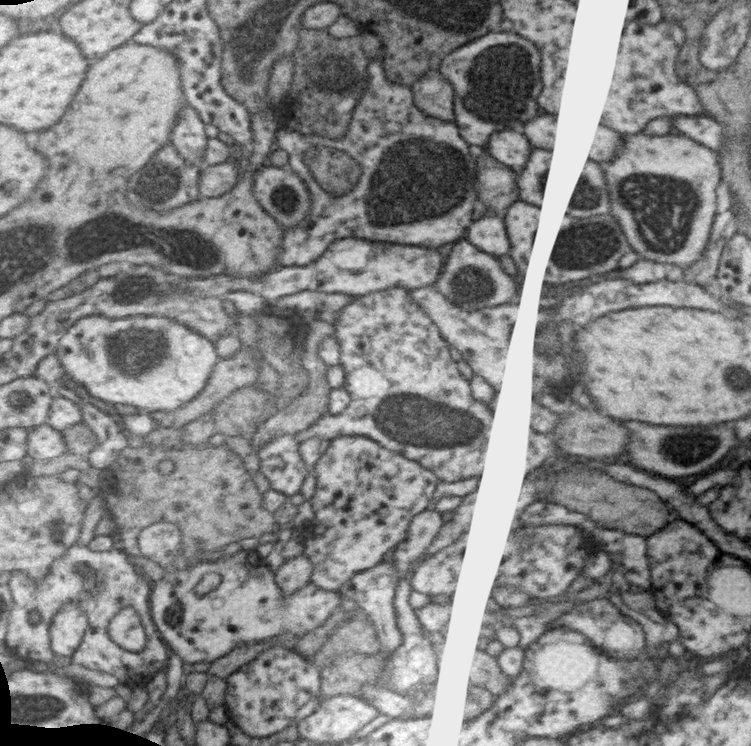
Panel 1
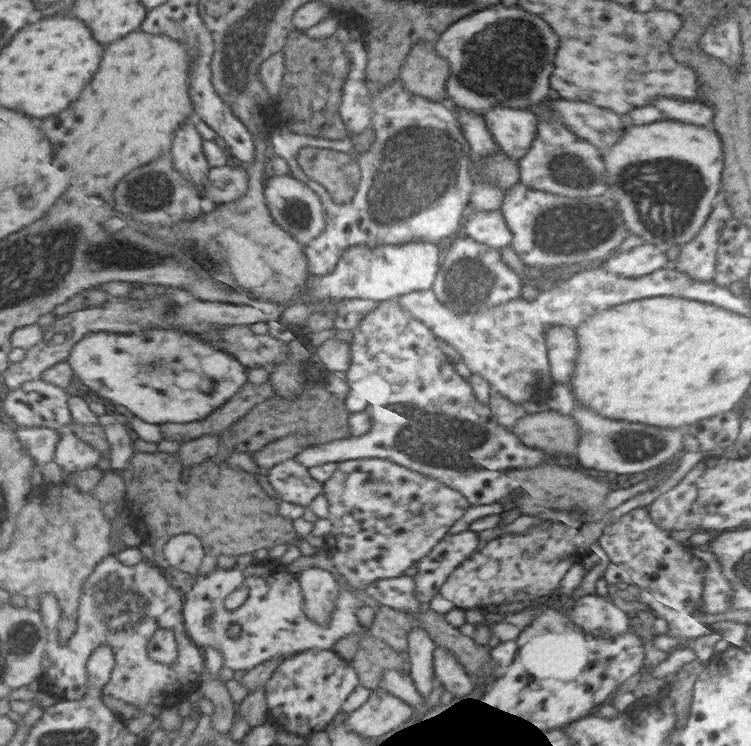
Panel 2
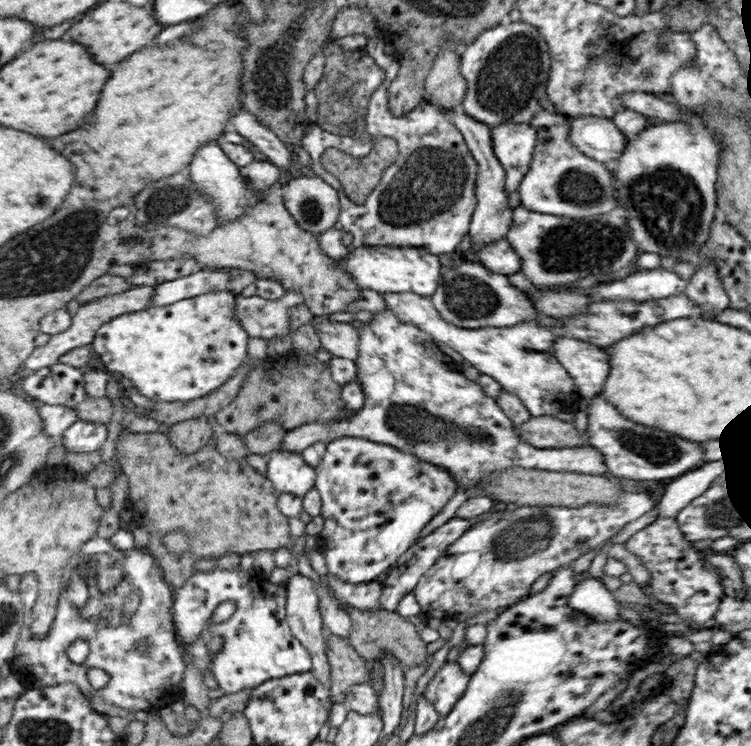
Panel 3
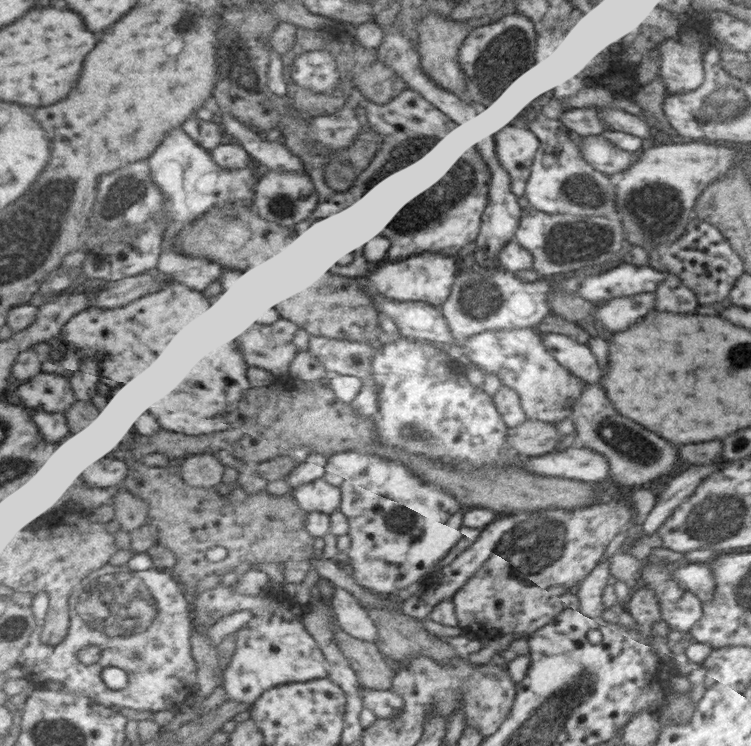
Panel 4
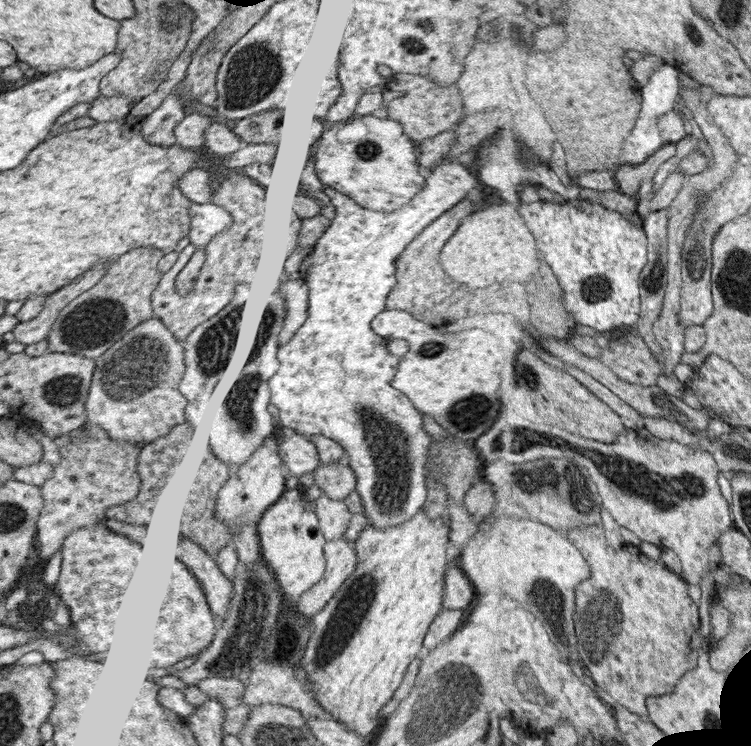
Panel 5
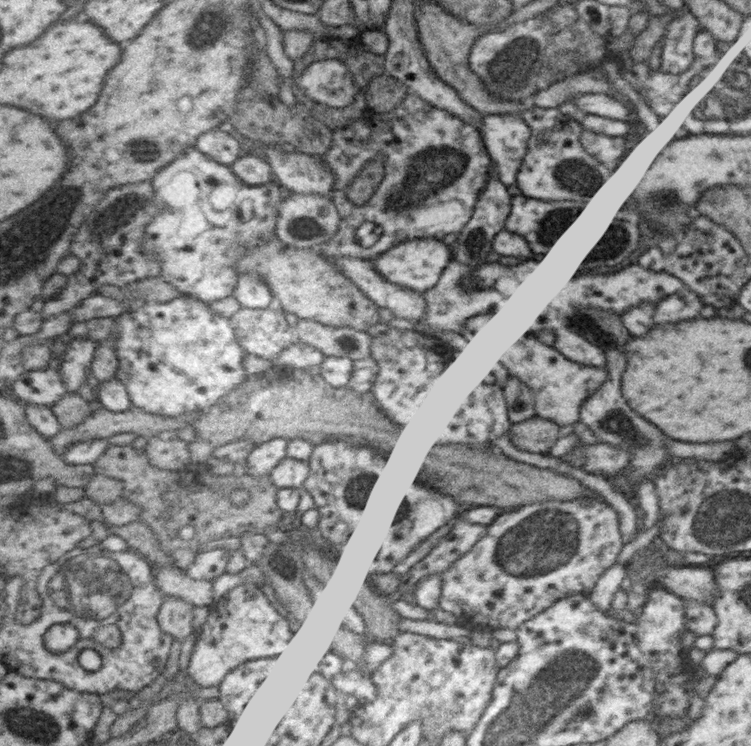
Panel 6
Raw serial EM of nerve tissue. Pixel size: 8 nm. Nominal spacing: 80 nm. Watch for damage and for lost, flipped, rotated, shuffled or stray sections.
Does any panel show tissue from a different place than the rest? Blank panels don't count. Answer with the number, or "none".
5

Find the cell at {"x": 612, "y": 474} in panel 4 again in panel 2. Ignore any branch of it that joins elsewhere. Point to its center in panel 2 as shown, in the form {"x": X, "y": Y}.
{"x": 612, "y": 449}

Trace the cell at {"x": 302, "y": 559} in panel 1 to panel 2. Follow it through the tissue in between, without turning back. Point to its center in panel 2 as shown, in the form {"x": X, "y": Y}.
{"x": 320, "y": 586}

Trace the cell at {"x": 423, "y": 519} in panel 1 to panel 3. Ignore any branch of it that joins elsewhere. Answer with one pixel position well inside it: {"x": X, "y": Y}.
{"x": 406, "y": 575}

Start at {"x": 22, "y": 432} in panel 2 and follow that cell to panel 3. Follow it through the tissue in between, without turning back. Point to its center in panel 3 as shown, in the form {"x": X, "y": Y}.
{"x": 59, "y": 419}

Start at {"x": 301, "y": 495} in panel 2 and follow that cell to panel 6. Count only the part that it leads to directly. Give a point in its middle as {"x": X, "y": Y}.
{"x": 291, "y": 472}

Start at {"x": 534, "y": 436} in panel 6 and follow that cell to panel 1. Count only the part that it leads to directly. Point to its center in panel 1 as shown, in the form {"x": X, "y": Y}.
{"x": 590, "y": 435}

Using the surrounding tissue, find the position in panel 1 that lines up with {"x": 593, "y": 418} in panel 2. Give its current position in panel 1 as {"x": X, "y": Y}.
{"x": 624, "y": 419}

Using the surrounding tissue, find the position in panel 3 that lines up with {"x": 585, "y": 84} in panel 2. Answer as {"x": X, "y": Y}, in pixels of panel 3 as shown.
{"x": 578, "y": 93}

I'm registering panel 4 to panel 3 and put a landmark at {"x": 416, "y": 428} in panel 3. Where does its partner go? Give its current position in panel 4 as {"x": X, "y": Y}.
{"x": 420, "y": 440}

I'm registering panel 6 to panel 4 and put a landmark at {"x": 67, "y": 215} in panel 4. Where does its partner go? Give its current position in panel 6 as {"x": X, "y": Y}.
{"x": 73, "y": 221}

